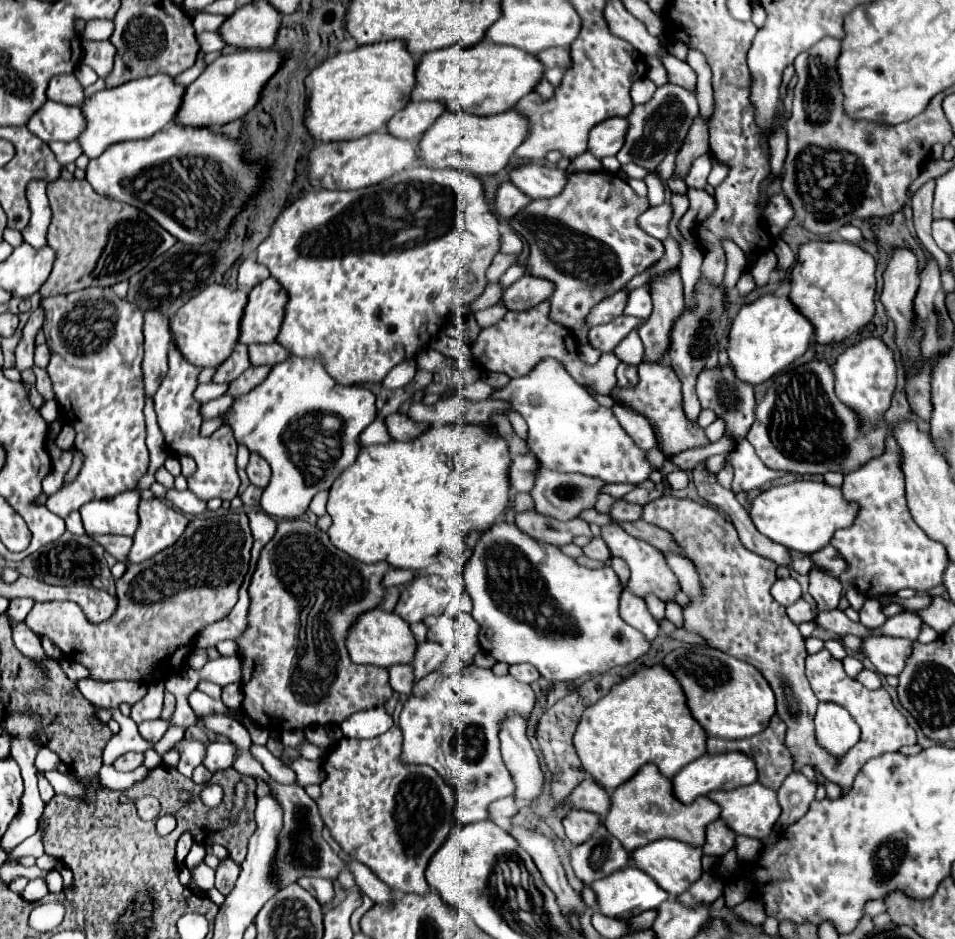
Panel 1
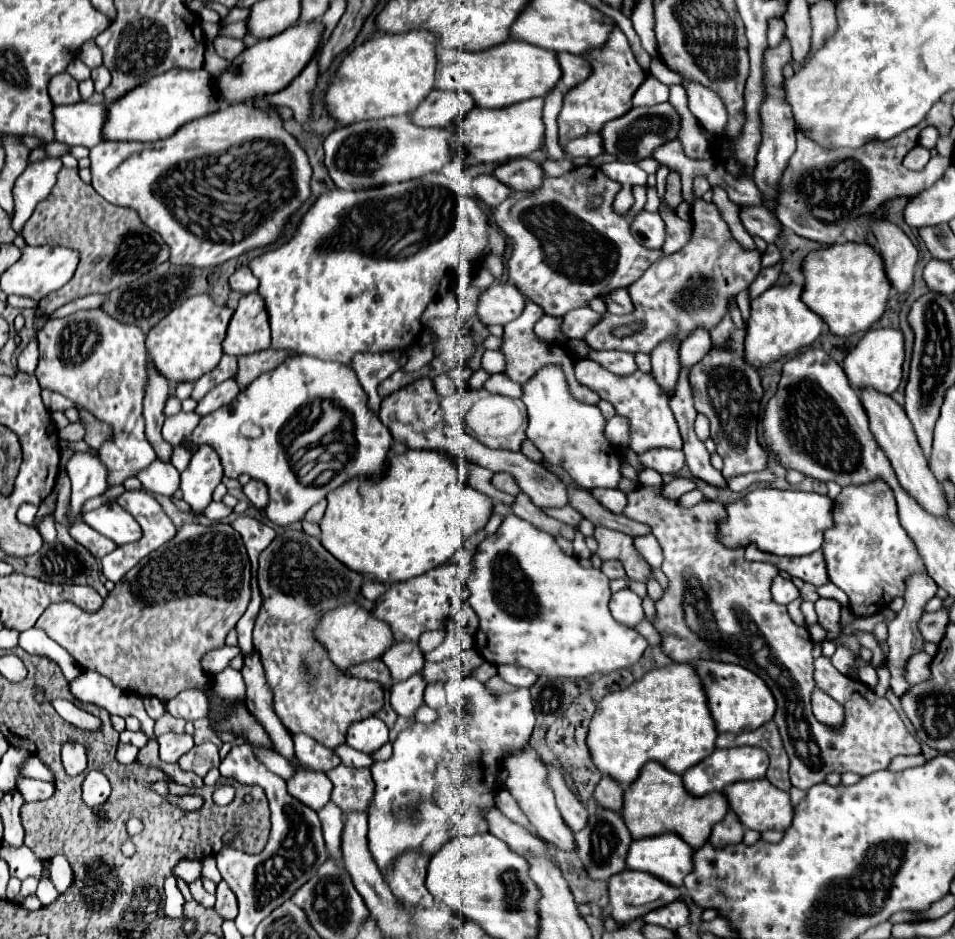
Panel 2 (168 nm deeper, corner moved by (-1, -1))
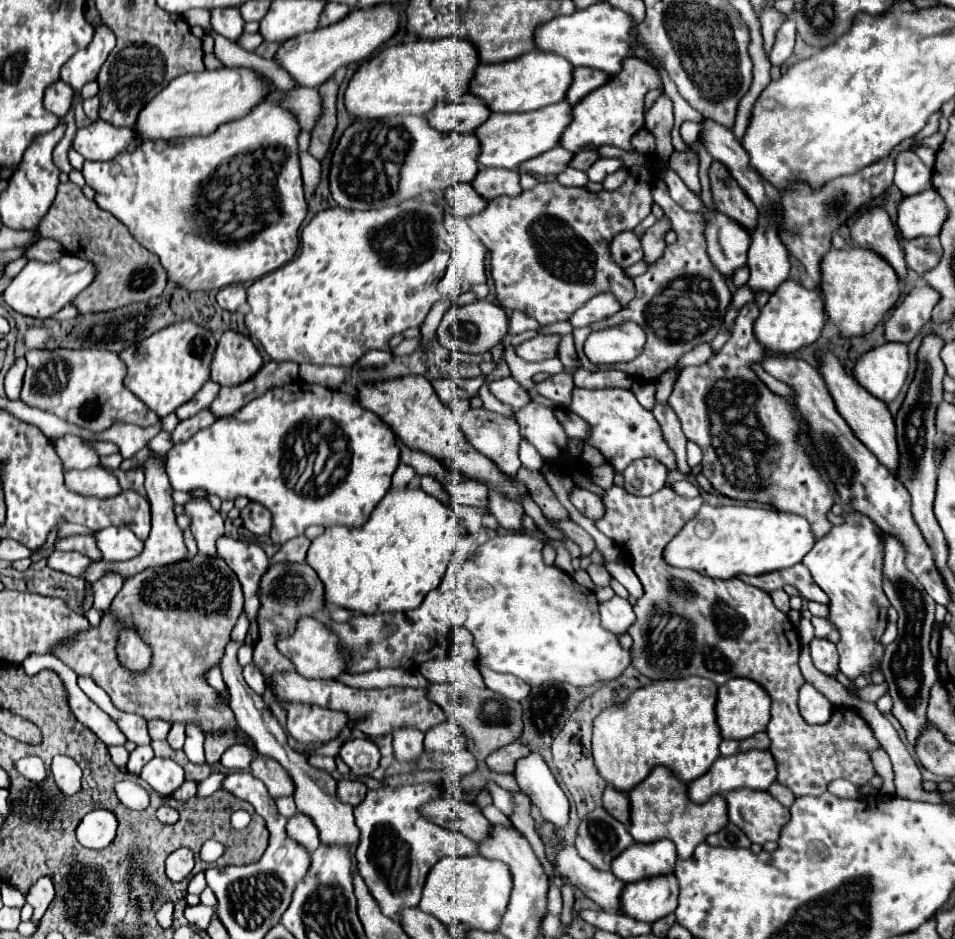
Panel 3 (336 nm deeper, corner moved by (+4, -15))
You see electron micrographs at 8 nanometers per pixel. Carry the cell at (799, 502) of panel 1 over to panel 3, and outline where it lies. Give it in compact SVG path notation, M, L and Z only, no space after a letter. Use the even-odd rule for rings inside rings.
M702 505L698 515L668 543L664 551L666 563L674 567L694 569L716 579L730 579L738 573L762 575L788 569L804 559L814 547L816 537L806 517L770 507L710 507Z

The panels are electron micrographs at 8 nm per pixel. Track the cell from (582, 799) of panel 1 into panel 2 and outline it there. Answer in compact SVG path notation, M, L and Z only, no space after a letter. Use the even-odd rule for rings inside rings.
M603 775L603 779L599 781L593 797L597 799L597 803L601 807L607 807L607 809L621 811L621 807L623 807L623 787L607 775Z

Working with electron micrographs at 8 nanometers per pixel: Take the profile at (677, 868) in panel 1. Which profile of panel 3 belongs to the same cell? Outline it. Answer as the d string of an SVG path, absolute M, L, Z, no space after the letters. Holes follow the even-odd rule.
M660 839L654 843L632 843L612 863L612 873L624 881L642 881L648 877L660 877L674 873L678 855L674 843Z

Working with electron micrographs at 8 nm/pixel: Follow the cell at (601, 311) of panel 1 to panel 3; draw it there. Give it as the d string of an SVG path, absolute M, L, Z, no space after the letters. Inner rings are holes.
M538 335L516 347L516 353L526 361L544 361L550 357L558 357L558 345L562 335Z

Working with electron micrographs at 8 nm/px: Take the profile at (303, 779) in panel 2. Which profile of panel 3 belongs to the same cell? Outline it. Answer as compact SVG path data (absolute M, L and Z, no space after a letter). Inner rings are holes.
M298 811L294 817L288 819L286 829L290 831L290 837L298 839L298 843L304 843L306 849L316 851L320 847L318 829L314 827L314 821L308 815L304 815L302 811Z

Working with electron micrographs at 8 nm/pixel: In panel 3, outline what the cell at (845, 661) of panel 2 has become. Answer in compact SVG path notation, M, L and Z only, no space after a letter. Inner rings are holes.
M844 511L844 523L832 525L832 529L816 541L802 563L810 569L814 581L830 597L830 621L840 631L840 671L854 681L860 673L870 673L874 661L882 659L880 635L886 629L886 611L890 601L882 589L884 579L884 539L880 527L858 511Z

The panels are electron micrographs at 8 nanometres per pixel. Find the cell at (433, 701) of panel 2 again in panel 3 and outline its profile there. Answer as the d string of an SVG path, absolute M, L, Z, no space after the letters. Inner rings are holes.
M446 719L444 723L438 723L438 725L434 725L432 729L426 731L424 749L430 755L434 751L438 751L438 753L462 751L464 749L464 733L452 719Z

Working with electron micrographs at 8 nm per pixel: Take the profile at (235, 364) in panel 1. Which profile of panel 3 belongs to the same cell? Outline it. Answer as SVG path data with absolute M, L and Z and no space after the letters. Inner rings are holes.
M208 381L208 383L194 395L194 399L190 399L188 403L184 403L182 407L176 409L176 415L178 415L180 419L188 419L188 417L196 415L198 411L210 407L210 403L212 403L214 397L218 395L218 391L220 391L220 385L214 383L214 381Z

